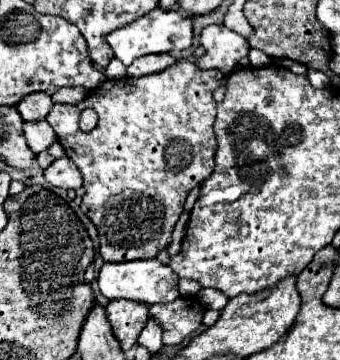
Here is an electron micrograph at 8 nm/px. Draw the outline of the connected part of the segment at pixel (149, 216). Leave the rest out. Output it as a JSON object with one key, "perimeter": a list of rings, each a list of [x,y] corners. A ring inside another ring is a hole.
{"perimeter":[[[178,61],[162,73],[144,75],[138,79],[122,77],[108,79],[78,105],[54,105],[46,121],[58,135],[66,155],[82,173],[86,195],[82,211],[92,219],[100,235],[100,255],[104,261],[134,261],[154,259],[158,251],[172,241],[172,229],[184,209],[188,191],[198,187],[214,171],[216,135],[212,131],[216,119],[214,89],[222,83],[224,73],[218,69],[198,69],[192,61]],[[92,107],[98,111],[98,127],[90,133],[78,129],[80,113]]]}

